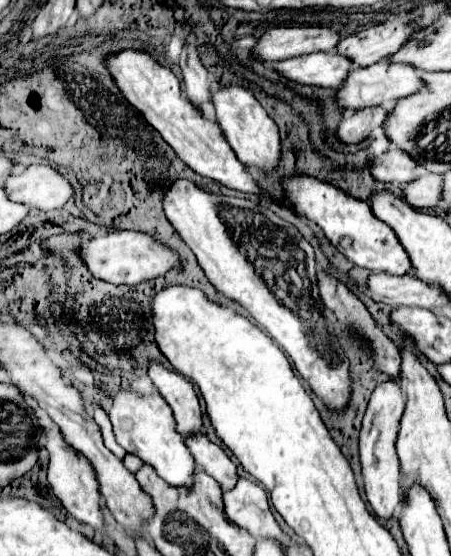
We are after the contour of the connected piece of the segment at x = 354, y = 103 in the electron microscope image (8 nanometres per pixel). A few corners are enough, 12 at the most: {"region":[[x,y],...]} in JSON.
{"region":[[410,63],[354,69],[338,91],[348,109],[393,109],[424,89]]}

